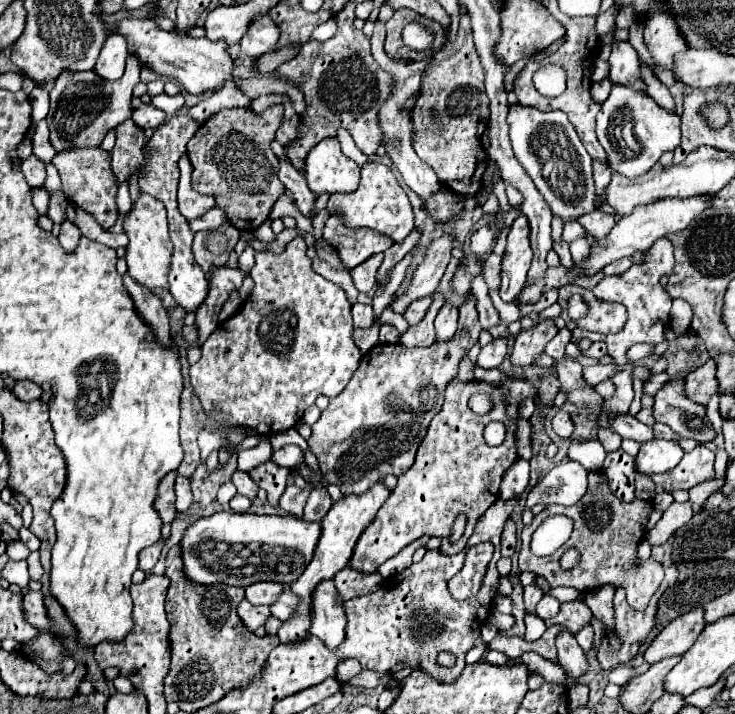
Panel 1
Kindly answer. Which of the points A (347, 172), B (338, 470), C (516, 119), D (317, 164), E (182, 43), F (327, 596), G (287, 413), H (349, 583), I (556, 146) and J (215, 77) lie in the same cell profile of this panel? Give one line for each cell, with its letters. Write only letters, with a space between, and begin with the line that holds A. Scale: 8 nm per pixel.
A D
B
C I
E J
F
G
H

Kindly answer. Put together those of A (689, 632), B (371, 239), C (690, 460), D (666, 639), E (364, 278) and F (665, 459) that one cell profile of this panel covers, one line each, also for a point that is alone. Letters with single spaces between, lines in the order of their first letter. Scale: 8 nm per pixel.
A D
B
C
E
F

